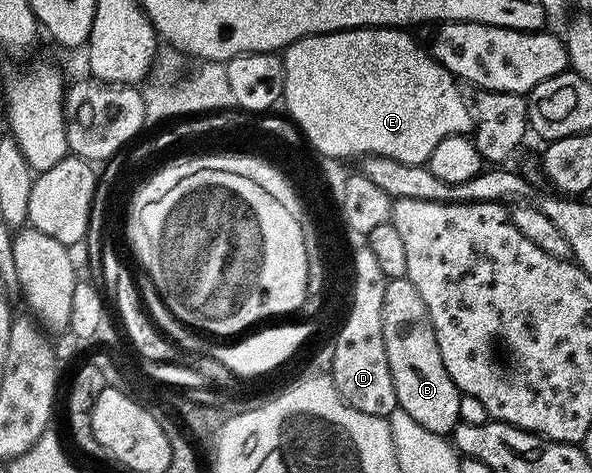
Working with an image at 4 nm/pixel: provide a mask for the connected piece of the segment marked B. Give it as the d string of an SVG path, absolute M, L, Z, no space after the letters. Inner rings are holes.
M392 278L384 288L384 308L382 309L382 335L384 352L388 356L388 368L392 368L392 384L396 388L398 409L408 412L416 424L428 428L428 432L449 435L460 422L460 400L464 397L456 388L448 368L444 368L444 356L440 356L440 344L416 292L416 284L407 278Z

